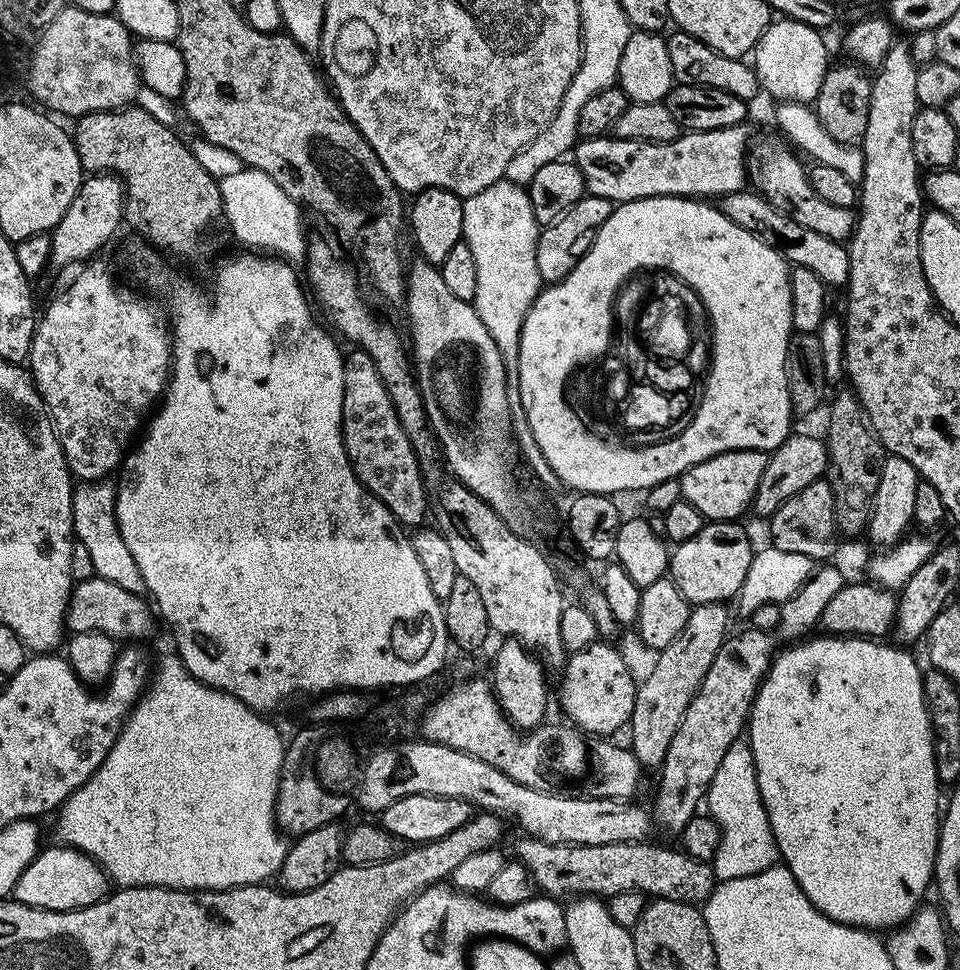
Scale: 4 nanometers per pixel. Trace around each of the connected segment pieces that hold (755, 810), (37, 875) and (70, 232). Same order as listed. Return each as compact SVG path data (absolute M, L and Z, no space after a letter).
M736 741L726 750L714 780L708 787L706 808L720 826L720 845L710 862L717 881L749 877L750 874L758 874L777 865L779 852L776 839L772 834L761 791L758 790L752 749L745 741Z
M45 847L37 852L36 857L30 862L30 866L26 866L26 870L22 870L22 878L18 878L14 893L14 899L18 903L55 912L69 912L96 904L109 895L108 873L91 856L87 856L76 848L55 847Z
M97 173L81 181L78 194L63 214L62 221L51 232L51 252L49 263L54 267L71 267L91 259L112 235L122 228L124 219L124 183L111 173Z

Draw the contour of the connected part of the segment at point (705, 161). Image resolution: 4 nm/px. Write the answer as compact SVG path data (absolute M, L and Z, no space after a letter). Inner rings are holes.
M747 123L738 126L726 126L726 130L706 130L705 132L684 132L676 137L676 139L666 142L665 144L655 144L654 142L642 142L641 140L618 140L611 135L594 136L584 138L577 143L574 149L574 162L578 166L578 170L584 179L584 187L591 195L598 198L610 198L613 202L627 202L629 200L645 200L646 198L654 198L655 196L683 196L685 198L712 198L708 196L716 196L722 198L731 192L741 191L746 184L746 153L749 151L748 144L748 127Z

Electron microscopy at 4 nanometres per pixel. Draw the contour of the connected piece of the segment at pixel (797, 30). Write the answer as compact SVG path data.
M777 19L768 25L754 49L754 67L760 87L769 92L776 102L811 105L818 90L822 90L822 78L828 72L828 48L817 29L797 20Z

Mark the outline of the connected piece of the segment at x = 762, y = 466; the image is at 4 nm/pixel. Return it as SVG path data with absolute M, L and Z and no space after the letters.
M743 448L737 452L723 452L706 462L698 462L678 478L681 497L700 511L705 521L735 521L744 511L749 511L762 478L762 470L766 470L768 457L769 453L760 452L757 448Z

